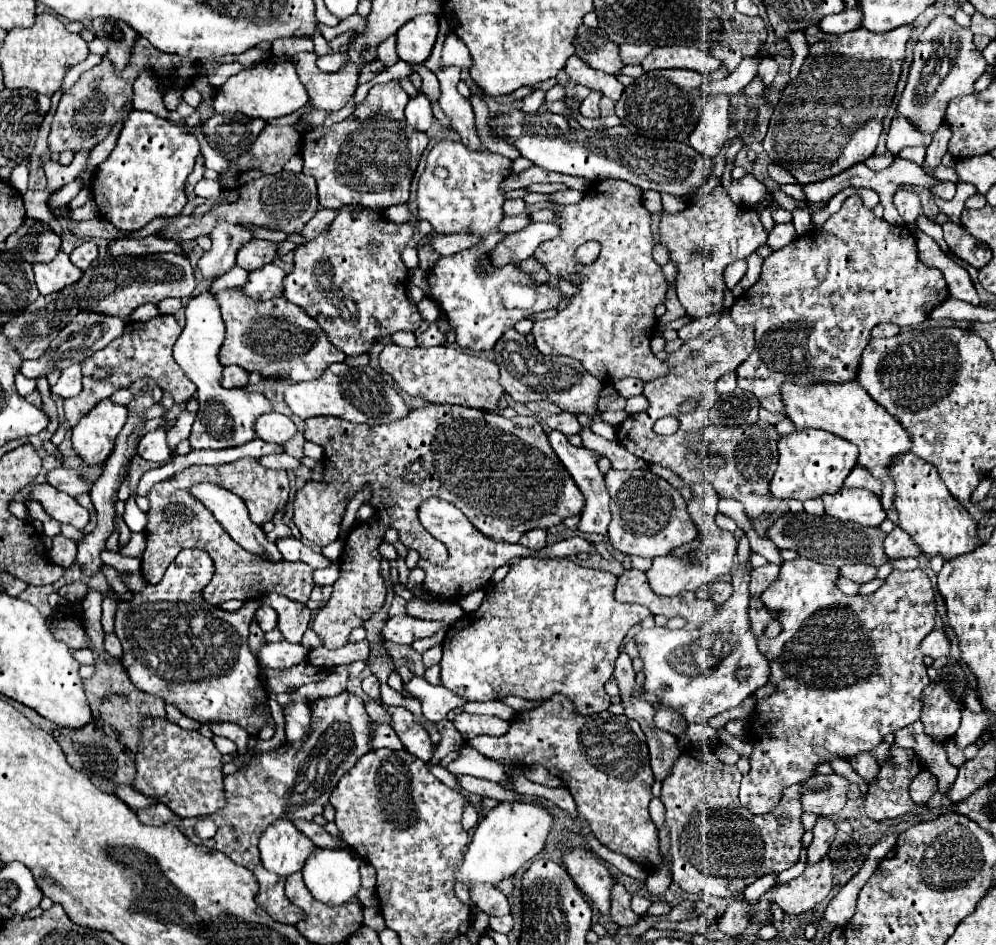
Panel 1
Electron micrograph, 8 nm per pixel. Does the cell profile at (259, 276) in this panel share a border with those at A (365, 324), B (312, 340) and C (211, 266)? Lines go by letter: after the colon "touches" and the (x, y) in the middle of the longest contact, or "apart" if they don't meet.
A: touches (283, 285)
B: touches (258, 299)
C: apart

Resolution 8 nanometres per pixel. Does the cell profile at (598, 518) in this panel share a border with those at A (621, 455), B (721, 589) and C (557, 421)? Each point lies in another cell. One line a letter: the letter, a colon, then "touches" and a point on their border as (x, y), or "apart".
A: touches (591, 450)
B: apart
C: touches (560, 432)

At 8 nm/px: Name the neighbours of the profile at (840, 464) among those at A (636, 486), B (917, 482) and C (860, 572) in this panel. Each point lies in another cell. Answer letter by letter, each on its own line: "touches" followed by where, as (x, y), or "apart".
A: apart
B: apart
C: apart

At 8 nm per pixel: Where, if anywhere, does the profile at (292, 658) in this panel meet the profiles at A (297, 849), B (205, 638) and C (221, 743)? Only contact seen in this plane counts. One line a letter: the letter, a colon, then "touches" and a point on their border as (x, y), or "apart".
A: apart
B: touches (258, 661)
C: apart

